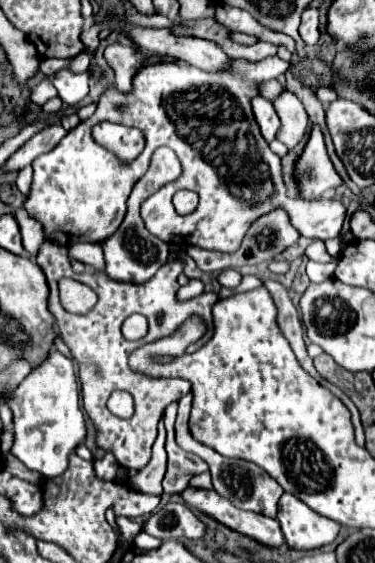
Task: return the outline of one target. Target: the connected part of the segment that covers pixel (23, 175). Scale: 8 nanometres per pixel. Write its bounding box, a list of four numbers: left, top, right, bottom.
[16,165,32,195]

